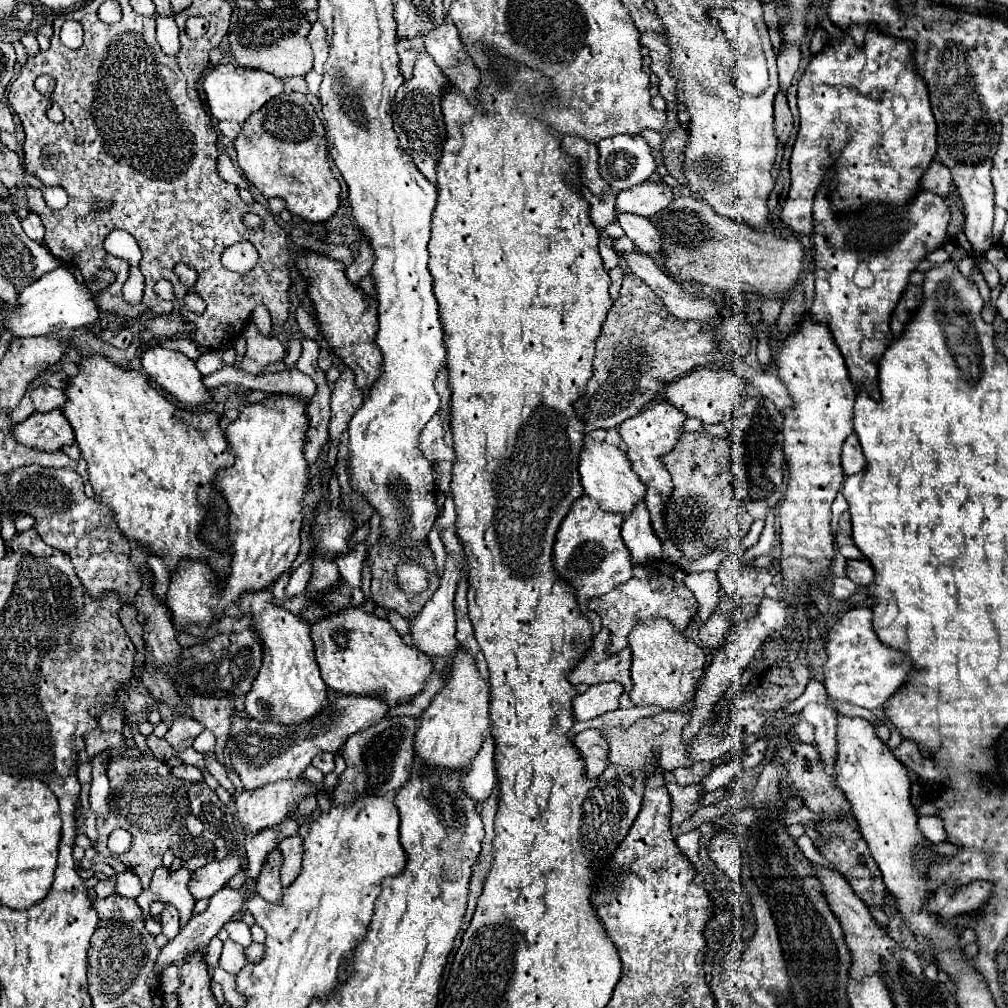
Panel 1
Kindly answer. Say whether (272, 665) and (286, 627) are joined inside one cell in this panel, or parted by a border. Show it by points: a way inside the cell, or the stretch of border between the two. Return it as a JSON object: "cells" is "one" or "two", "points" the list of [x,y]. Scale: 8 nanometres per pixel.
{"cells":"one","points":[[273,666]]}

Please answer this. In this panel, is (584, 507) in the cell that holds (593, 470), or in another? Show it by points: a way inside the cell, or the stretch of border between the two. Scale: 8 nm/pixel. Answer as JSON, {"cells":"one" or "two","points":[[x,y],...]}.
{"cells":"two","points":[[584,495],[595,500],[603,510],[622,514],[624,517]]}

